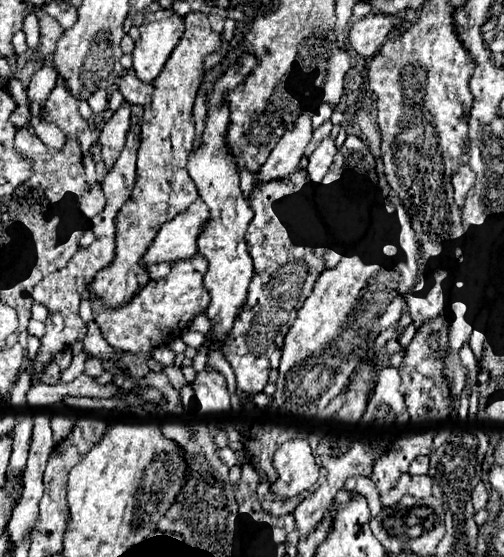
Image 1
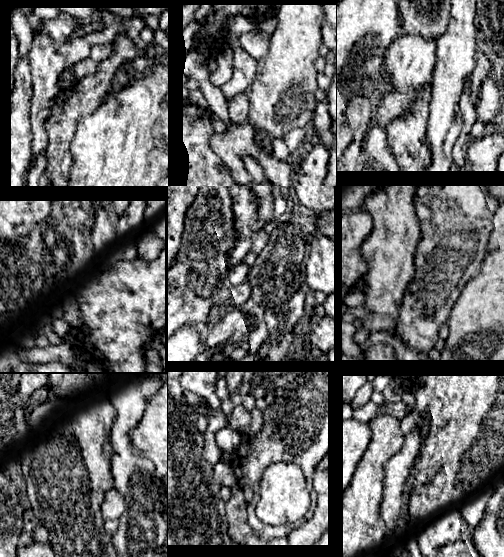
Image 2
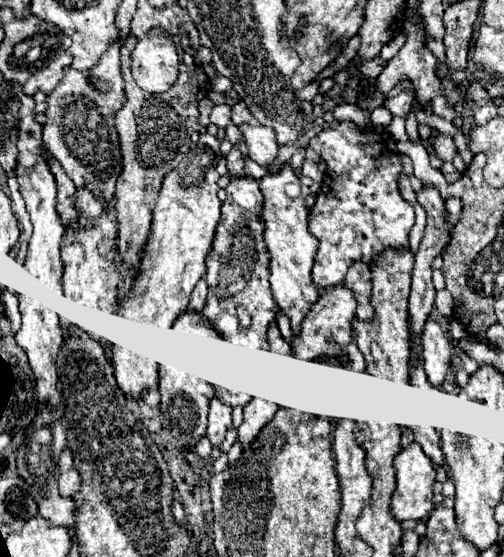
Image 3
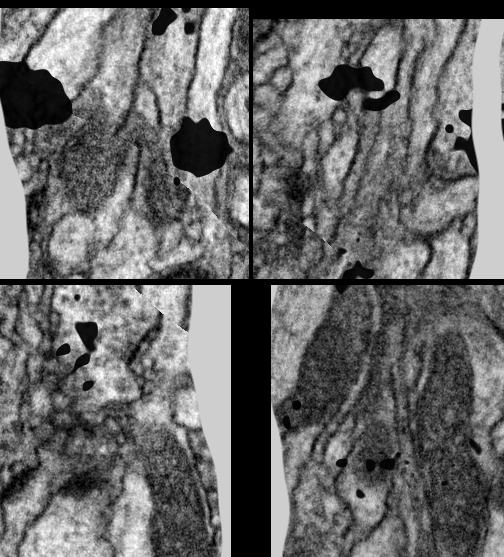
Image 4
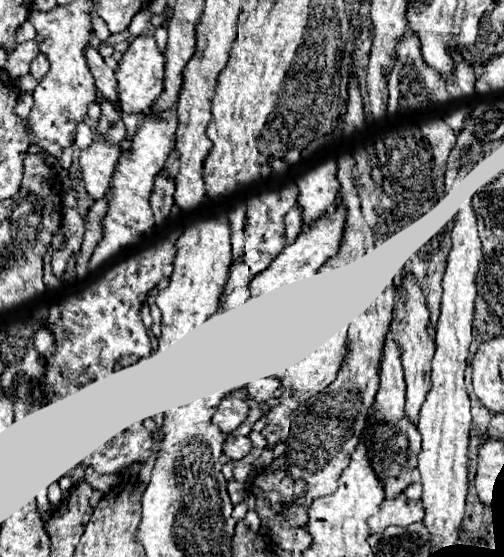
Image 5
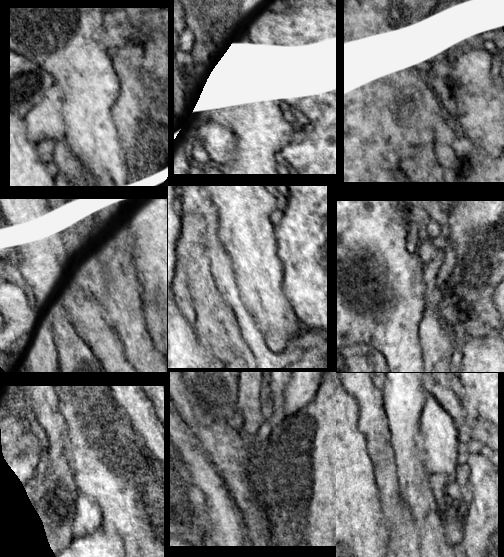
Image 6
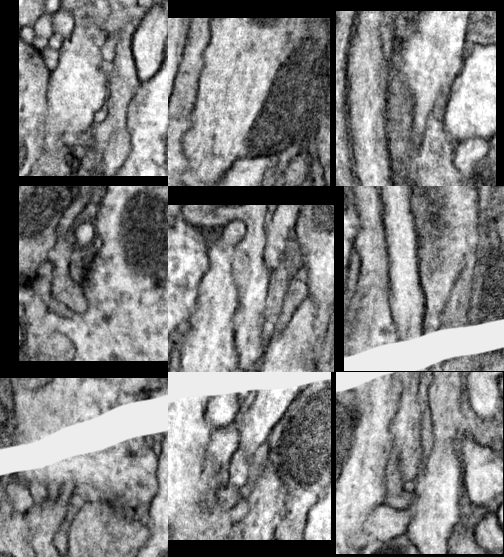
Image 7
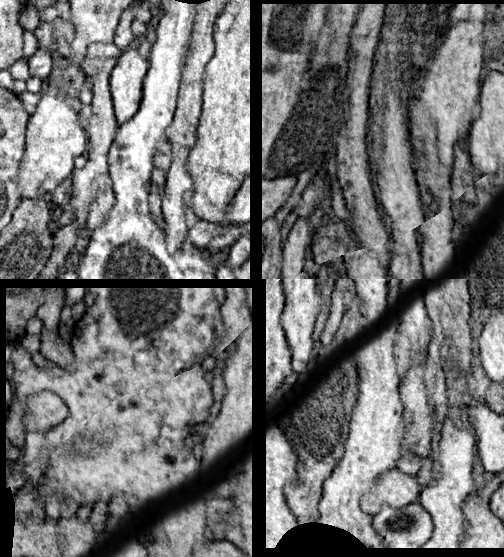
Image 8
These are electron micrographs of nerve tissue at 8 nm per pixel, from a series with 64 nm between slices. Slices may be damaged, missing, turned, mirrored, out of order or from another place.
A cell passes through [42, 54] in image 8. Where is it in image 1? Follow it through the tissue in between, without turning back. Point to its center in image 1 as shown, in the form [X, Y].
[43, 83]

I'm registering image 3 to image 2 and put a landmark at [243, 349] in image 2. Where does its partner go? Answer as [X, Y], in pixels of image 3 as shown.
[28, 60]

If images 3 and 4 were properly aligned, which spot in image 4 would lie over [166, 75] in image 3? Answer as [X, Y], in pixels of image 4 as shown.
[65, 227]

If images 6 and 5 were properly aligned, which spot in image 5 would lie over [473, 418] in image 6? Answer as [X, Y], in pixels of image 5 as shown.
[92, 73]

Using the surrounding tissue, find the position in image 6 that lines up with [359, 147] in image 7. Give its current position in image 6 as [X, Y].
[198, 450]

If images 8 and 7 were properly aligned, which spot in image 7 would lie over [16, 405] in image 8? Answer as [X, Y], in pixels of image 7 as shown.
[26, 346]

